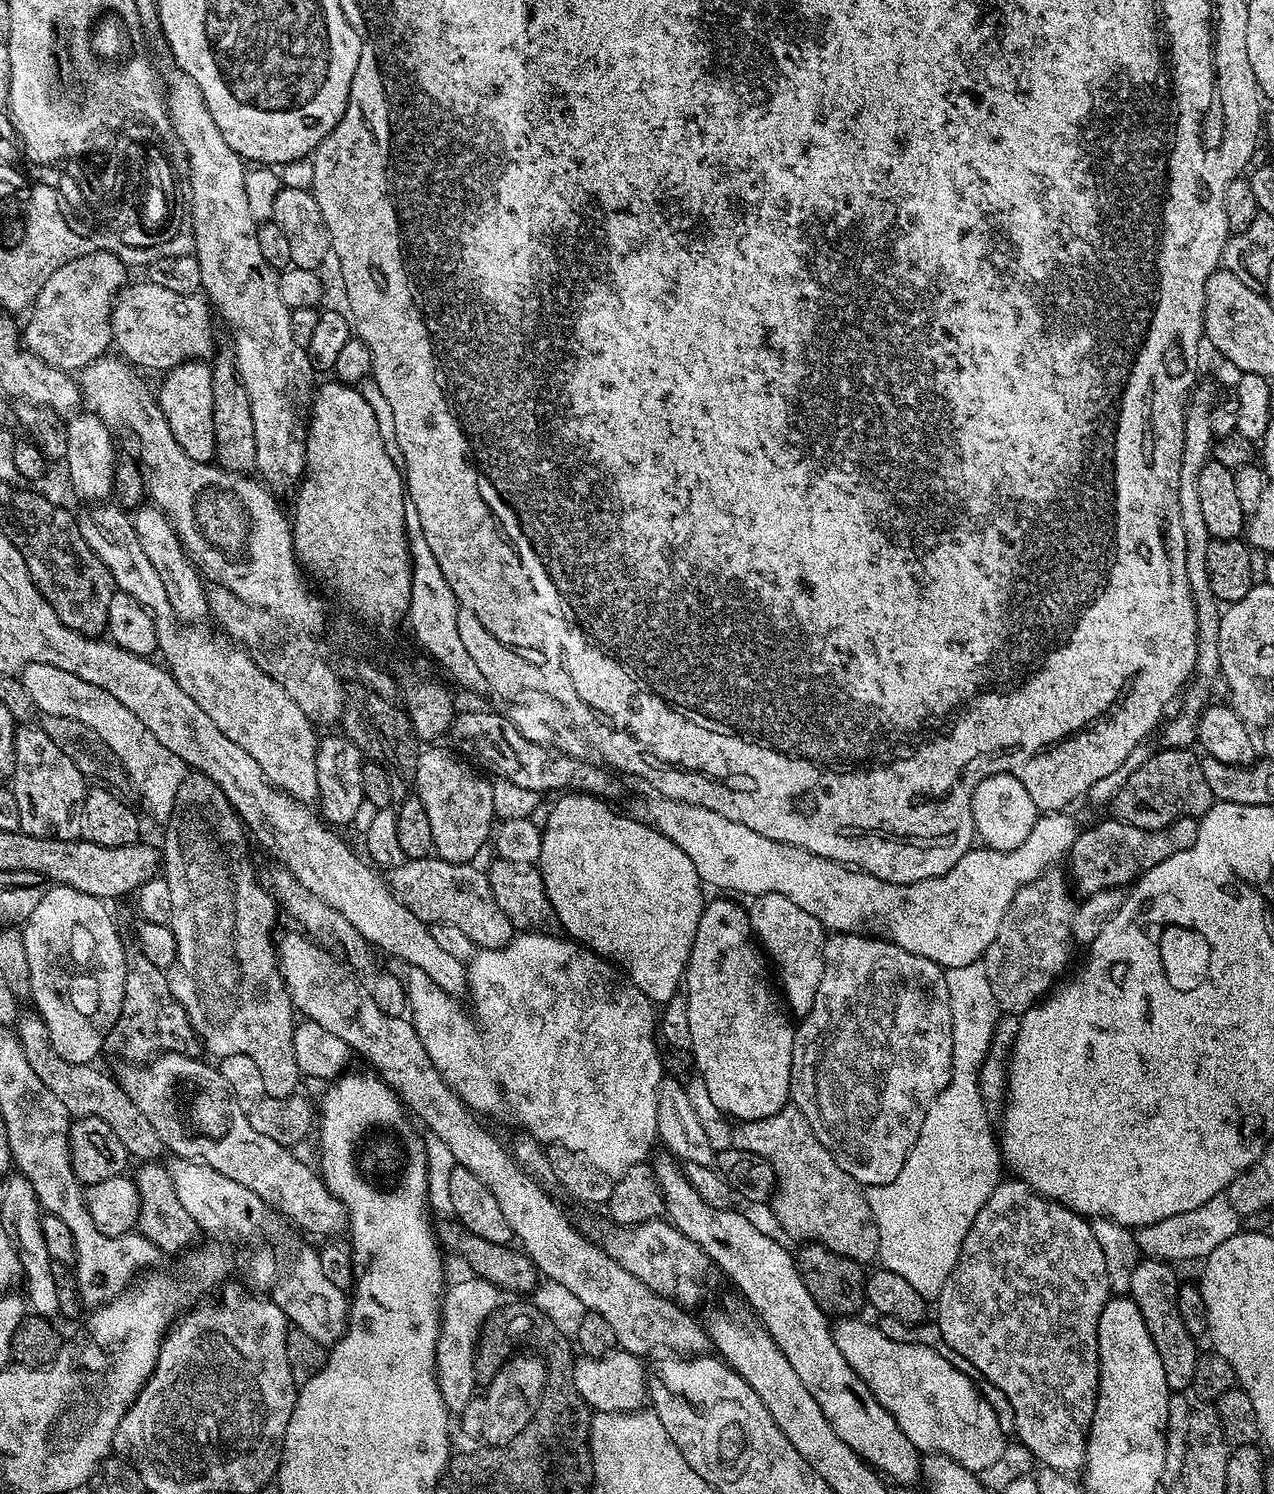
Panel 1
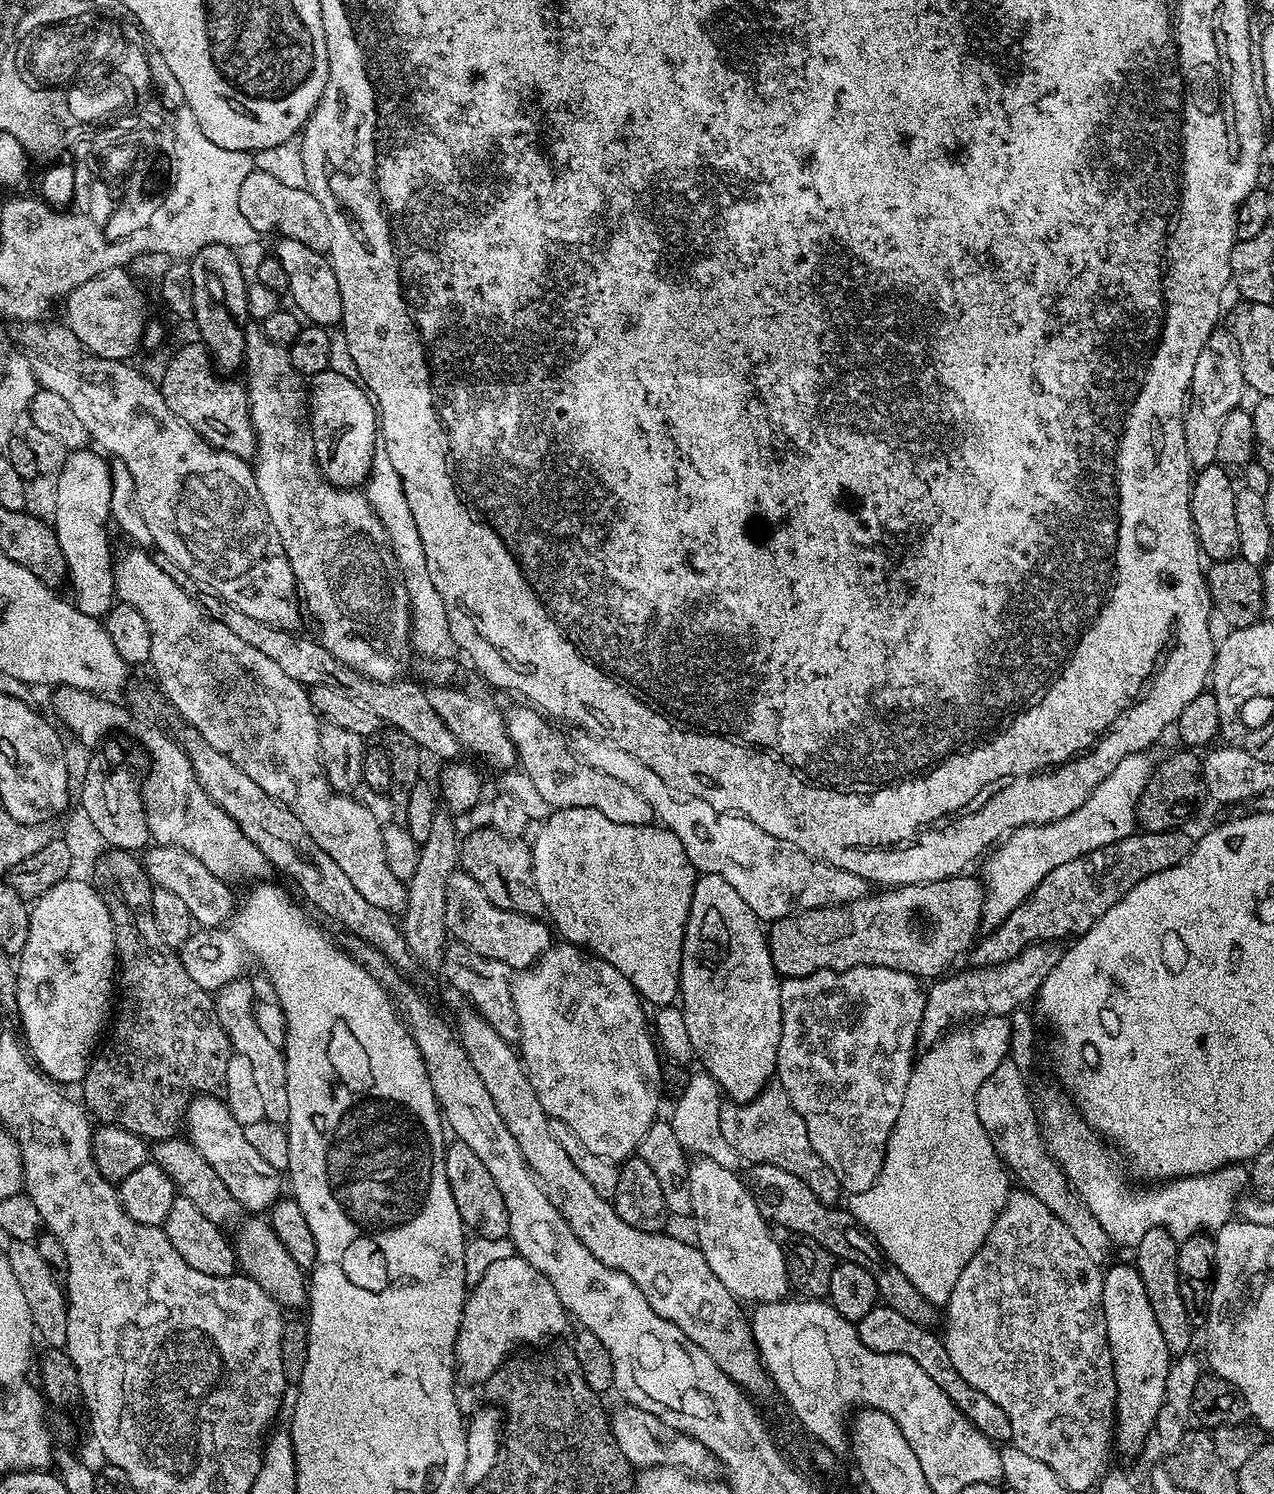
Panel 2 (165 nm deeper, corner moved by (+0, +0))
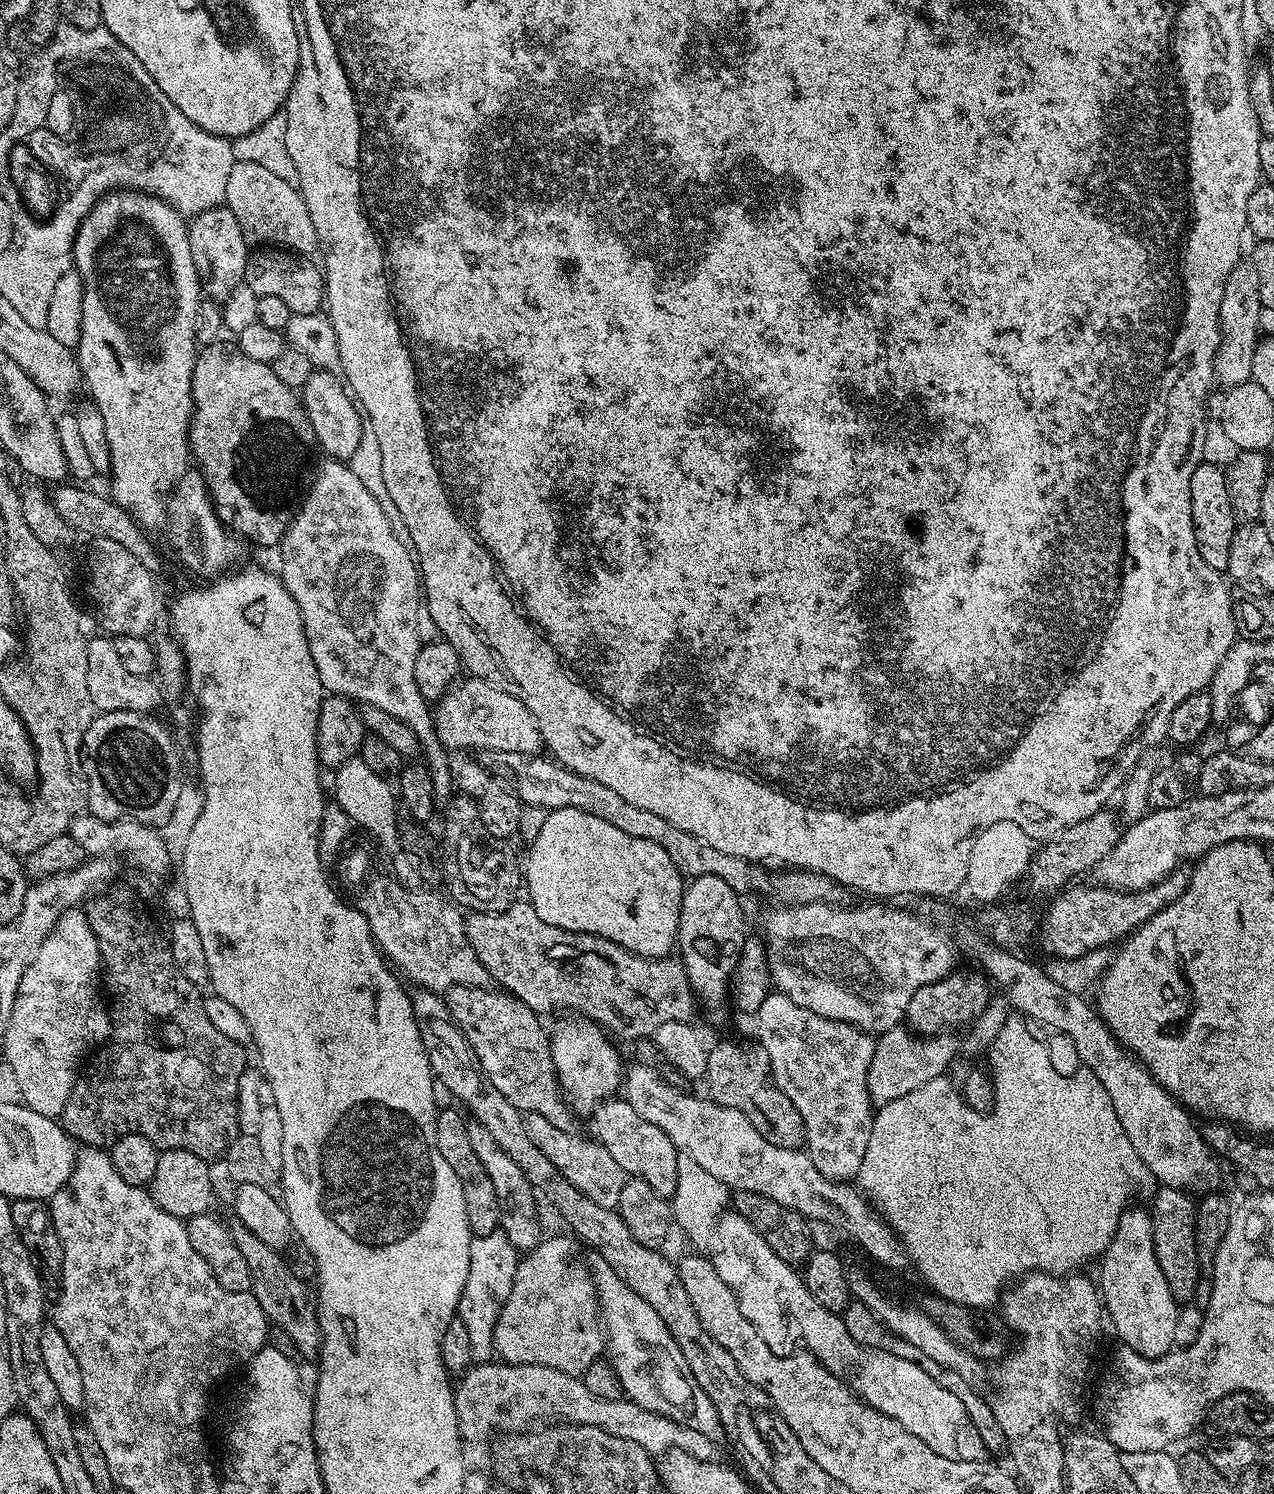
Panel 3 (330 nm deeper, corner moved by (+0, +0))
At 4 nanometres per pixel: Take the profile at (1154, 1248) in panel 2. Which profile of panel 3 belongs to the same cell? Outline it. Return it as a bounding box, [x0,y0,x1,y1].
[1151,1187,1202,1306]

